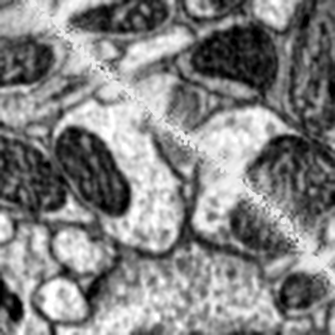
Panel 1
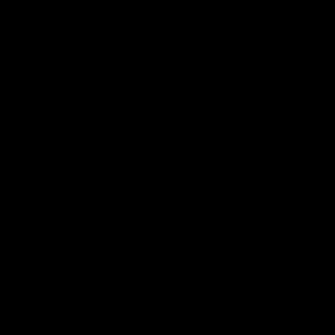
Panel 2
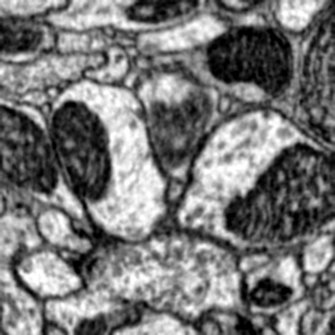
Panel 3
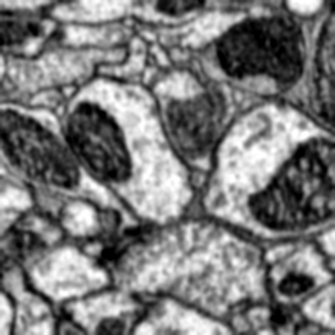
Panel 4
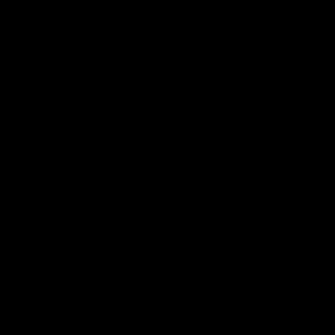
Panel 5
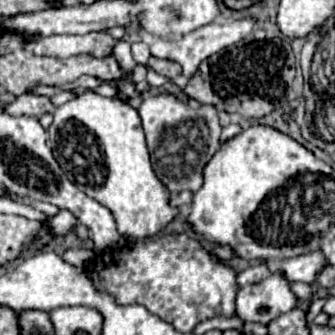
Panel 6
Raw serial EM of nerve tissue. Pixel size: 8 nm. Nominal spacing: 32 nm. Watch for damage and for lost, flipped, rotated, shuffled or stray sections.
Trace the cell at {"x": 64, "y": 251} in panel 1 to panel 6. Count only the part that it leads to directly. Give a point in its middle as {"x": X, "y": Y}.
{"x": 64, "y": 224}

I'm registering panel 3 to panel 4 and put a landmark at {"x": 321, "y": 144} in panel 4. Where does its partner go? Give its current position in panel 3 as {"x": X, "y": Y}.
{"x": 307, "y": 153}

